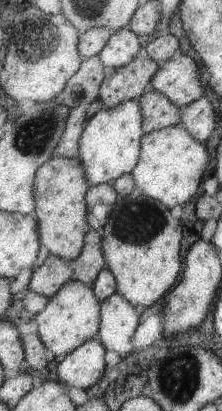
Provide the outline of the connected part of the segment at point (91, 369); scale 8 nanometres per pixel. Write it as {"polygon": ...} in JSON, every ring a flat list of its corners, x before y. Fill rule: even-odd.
{"polygon":[[90,340,82,344,82,348,76,348,70,352,58,366,58,382,66,388,74,386,80,390,90,390,90,386,100,382,100,376,104,372,104,346,96,340]]}

